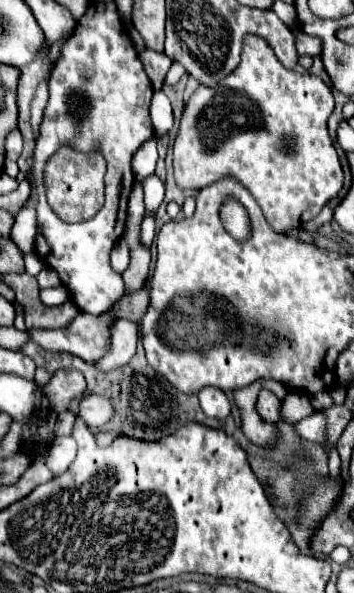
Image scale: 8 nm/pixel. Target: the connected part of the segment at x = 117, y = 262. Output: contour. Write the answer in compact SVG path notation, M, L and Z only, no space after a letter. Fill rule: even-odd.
M121 238L118 243L114 245L112 253L110 253L110 265L112 265L112 269L116 269L116 273L124 273L129 264L130 253L128 253L128 245L126 245L126 242Z

